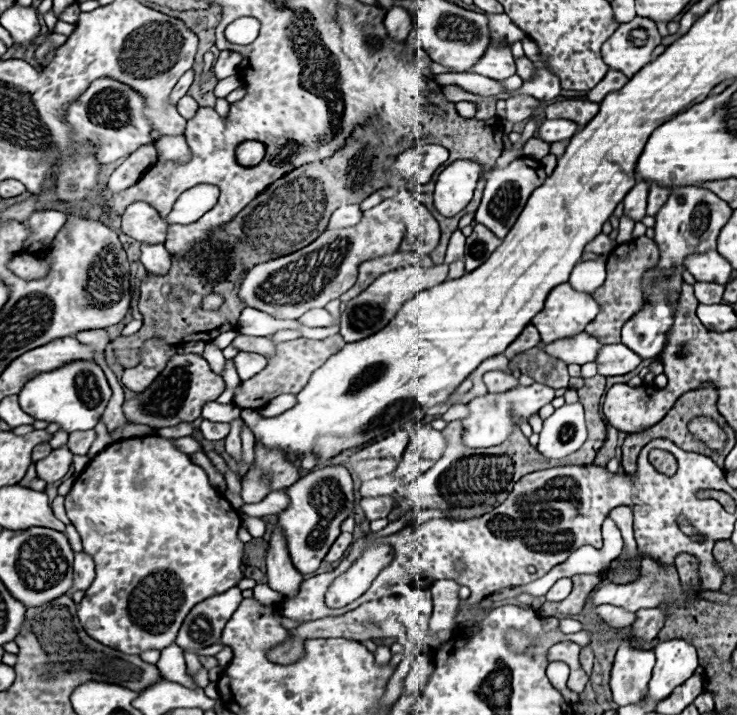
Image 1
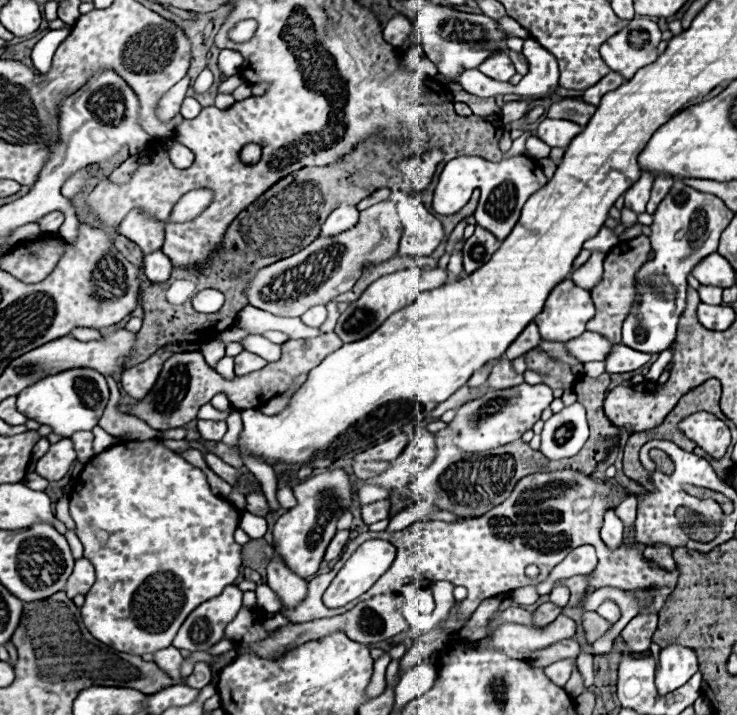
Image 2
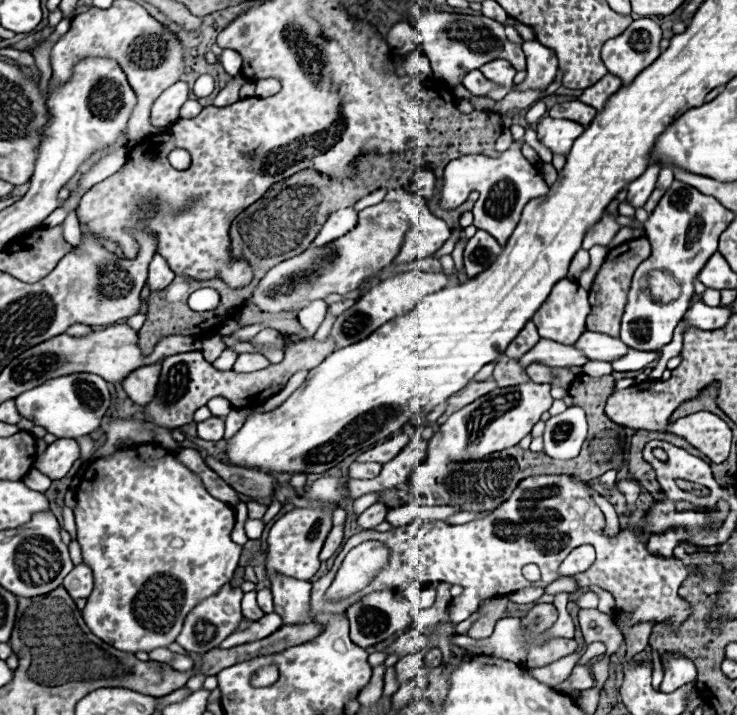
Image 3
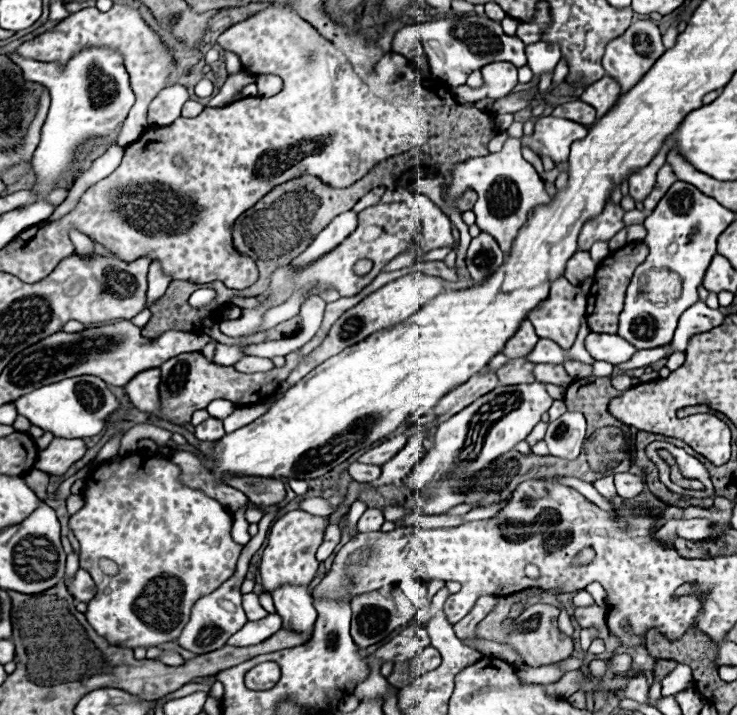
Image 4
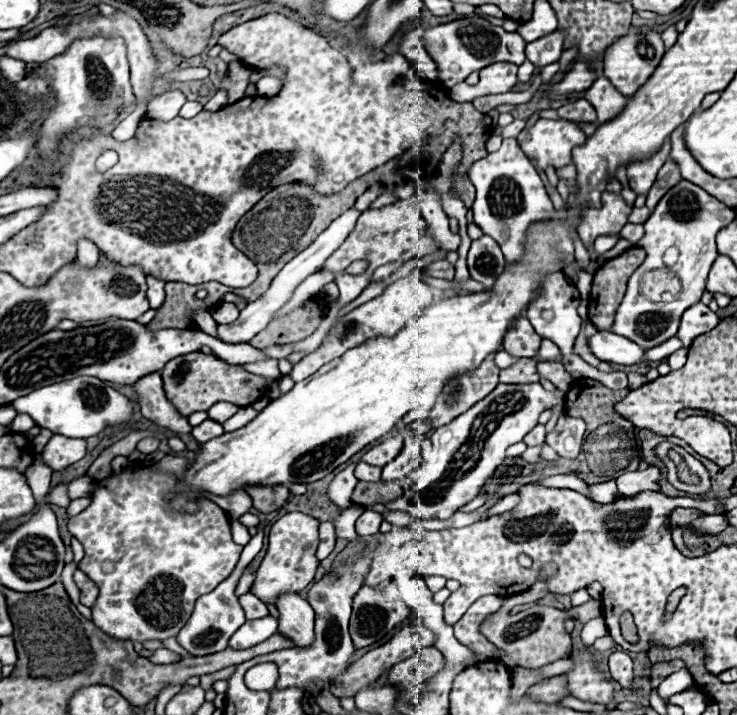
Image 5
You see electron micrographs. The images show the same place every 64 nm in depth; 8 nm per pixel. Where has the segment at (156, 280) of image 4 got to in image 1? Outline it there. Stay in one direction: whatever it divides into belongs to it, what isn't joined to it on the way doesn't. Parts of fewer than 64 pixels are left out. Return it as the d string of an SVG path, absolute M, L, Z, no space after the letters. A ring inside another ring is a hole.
M142 244L142 256L140 256L140 262L144 264L144 268L152 274L152 276L158 276L158 274L168 274L170 270L170 254L166 252L164 244Z

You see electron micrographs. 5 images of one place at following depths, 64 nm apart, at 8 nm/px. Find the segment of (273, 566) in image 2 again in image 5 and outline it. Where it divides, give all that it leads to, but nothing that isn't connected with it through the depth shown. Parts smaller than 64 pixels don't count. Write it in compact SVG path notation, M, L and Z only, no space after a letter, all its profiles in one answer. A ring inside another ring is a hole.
M282 594L278 598L280 626L278 632L286 638L294 638L298 648L308 648L314 642L314 610L300 594Z

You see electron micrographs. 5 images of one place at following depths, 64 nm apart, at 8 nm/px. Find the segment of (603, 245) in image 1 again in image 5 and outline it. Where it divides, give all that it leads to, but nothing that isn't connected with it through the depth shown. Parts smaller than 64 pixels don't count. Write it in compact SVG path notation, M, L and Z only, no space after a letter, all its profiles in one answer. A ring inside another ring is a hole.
M602 192L602 208L586 206L580 224L580 238L588 246L602 234L618 234L620 228L628 222L632 206L624 202L620 194Z

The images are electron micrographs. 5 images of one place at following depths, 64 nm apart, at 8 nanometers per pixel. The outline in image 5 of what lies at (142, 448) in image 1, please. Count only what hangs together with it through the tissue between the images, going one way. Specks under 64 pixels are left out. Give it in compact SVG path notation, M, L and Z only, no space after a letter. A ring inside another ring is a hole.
M128 466L120 474L96 482L92 504L68 520L70 534L84 546L84 558L78 568L100 588L100 596L92 606L92 622L118 640L146 642L178 636L192 614L196 598L212 592L238 564L242 546L232 542L228 516L210 500L202 500L196 514L174 512L168 506L166 492L176 486L176 478L152 472L152 466ZM106 562L112 564L110 572L104 572Z

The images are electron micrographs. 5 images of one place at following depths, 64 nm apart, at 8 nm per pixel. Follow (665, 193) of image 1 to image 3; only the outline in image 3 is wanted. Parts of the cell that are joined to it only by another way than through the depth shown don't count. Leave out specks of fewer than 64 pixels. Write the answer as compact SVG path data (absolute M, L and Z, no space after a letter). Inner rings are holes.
M664 166L664 168L660 170L660 176L658 176L658 182L656 182L656 188L654 188L654 192L650 194L648 202L644 204L644 210L646 210L648 214L650 214L650 212L656 208L658 200L664 196L666 188L670 188L670 184L672 184L672 182L674 182L674 174L672 174L672 168Z

